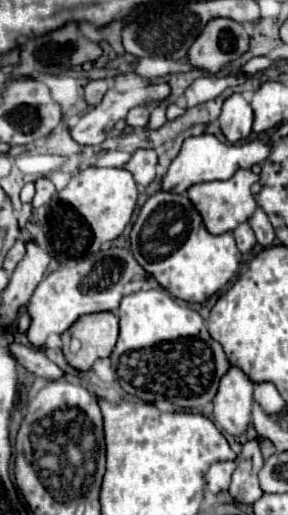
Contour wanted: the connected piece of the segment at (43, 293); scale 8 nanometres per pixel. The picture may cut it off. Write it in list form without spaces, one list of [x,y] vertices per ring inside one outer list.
[[[106,246],[98,252],[98,260],[92,256],[74,266],[64,266],[52,274],[48,274],[36,288],[34,296],[28,302],[28,312],[32,316],[32,324],[28,330],[28,338],[34,346],[44,346],[50,334],[66,332],[76,318],[92,312],[116,312],[118,304],[124,296],[138,292],[148,280],[148,272],[134,260],[134,256],[126,248]]]

